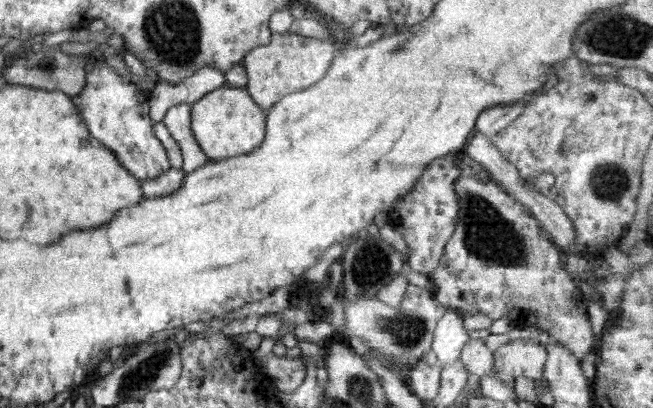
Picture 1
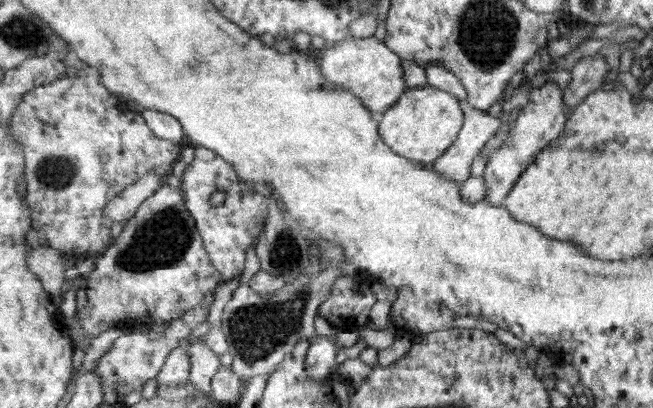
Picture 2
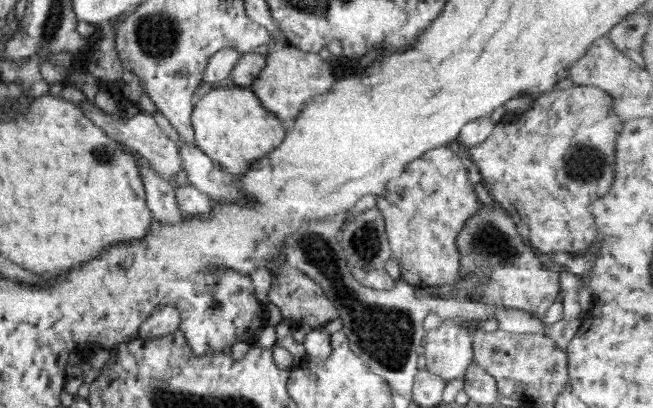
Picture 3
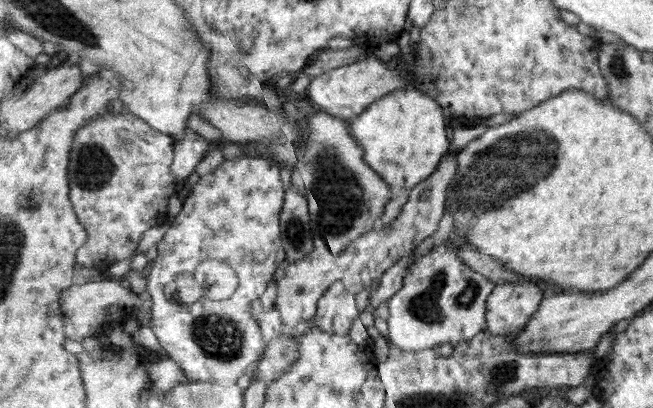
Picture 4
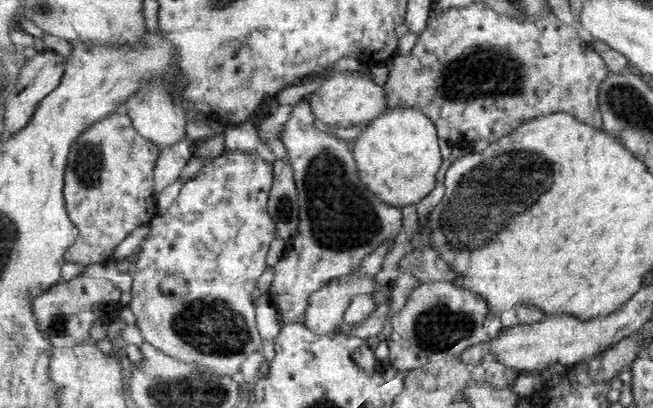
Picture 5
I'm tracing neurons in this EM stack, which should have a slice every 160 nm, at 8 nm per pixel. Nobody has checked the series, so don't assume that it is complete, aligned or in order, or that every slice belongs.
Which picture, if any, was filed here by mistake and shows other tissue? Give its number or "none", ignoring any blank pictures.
none

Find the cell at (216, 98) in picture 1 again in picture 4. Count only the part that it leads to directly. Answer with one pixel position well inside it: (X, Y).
(405, 135)

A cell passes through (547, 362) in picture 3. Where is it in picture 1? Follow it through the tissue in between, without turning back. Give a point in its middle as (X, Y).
(525, 358)

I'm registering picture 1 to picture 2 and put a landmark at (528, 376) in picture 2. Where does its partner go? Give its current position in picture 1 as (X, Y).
(124, 376)

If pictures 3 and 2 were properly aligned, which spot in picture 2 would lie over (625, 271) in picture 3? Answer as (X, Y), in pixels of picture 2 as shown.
(27, 271)

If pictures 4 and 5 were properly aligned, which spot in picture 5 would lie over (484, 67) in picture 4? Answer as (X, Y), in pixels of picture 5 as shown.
(480, 83)

